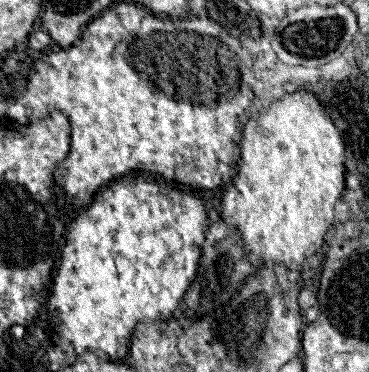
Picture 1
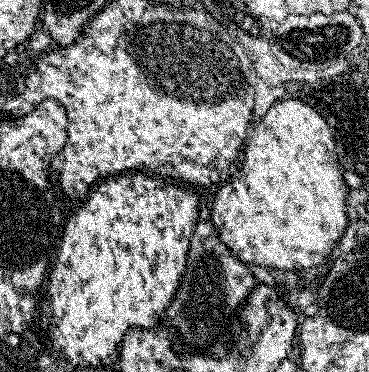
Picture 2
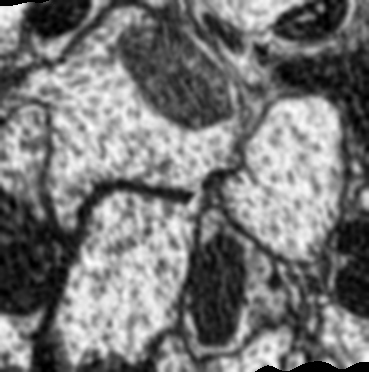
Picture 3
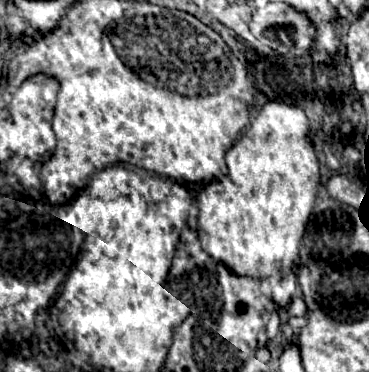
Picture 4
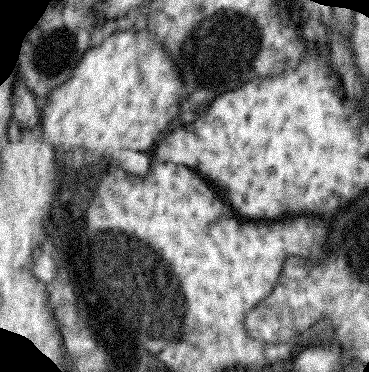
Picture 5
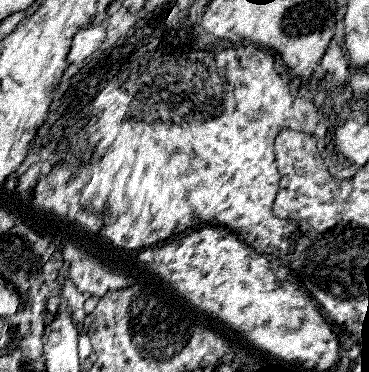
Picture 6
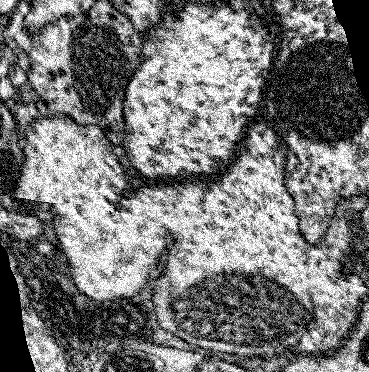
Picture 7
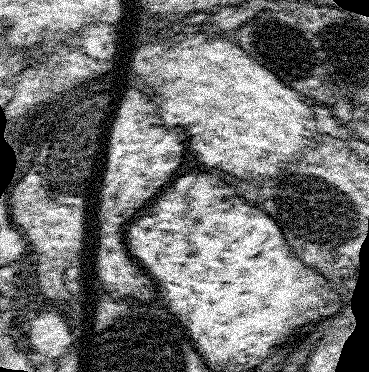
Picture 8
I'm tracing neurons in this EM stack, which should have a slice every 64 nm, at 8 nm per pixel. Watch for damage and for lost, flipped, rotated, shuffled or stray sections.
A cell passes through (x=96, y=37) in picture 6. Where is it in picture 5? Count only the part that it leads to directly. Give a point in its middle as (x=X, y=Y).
(x=45, y=269)

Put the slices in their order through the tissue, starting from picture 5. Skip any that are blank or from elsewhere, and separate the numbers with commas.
5, 6, 8, 4, 7, 3, 2, 1

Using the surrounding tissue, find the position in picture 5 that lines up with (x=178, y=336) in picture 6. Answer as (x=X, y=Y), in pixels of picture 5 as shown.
(x=247, y=42)

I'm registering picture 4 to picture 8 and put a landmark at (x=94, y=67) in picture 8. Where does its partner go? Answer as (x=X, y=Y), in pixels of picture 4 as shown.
(x=243, y=27)

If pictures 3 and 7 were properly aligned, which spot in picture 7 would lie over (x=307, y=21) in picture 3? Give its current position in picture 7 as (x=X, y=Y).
(x=126, y=371)

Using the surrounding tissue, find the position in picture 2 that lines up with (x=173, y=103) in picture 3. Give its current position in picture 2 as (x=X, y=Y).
(x=185, y=85)

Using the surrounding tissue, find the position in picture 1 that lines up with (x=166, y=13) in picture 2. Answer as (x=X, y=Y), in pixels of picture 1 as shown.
(x=166, y=22)

